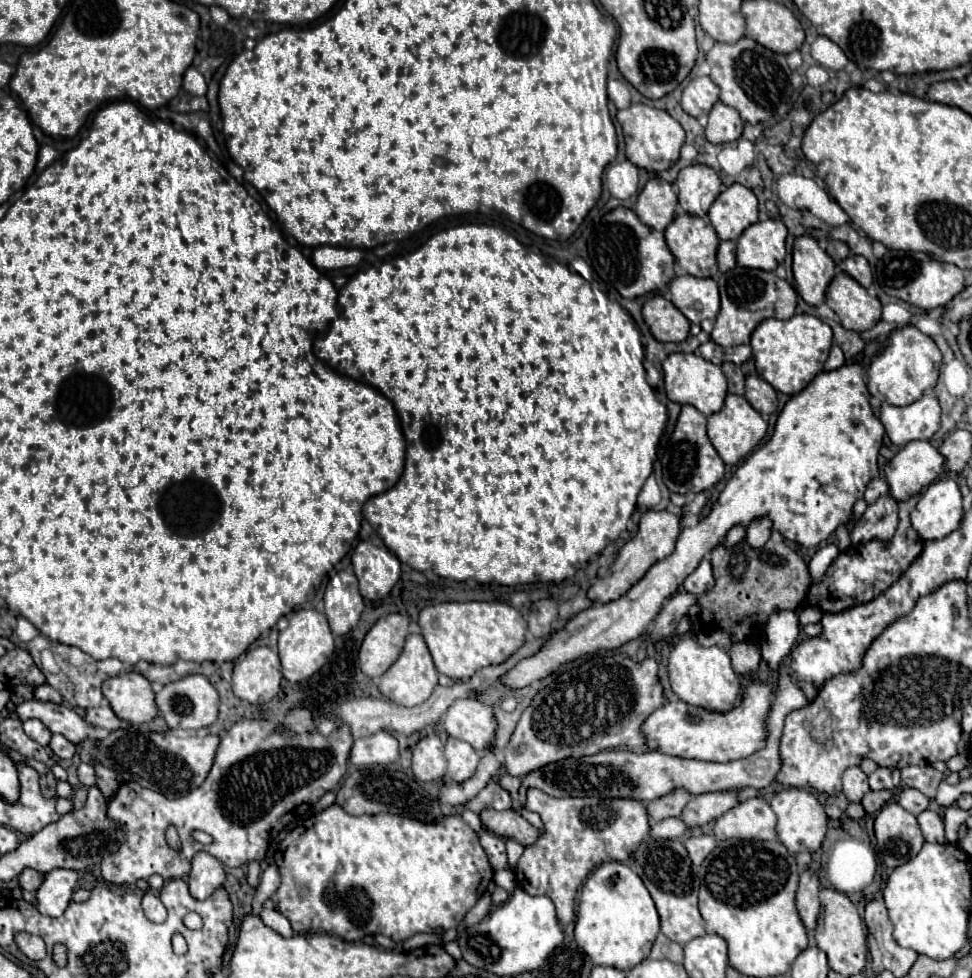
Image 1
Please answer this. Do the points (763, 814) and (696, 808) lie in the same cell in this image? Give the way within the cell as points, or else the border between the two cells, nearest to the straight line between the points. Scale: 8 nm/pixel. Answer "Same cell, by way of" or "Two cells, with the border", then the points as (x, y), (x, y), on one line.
Two cells, with the border (710, 825), (714, 820), (717, 820), (721, 815), (729, 811), (729, 809), (735, 807), (740, 799)

